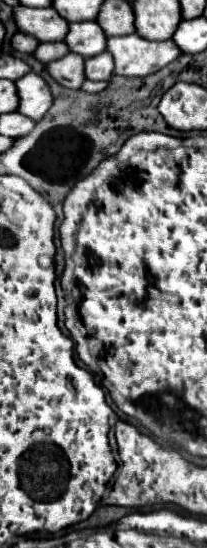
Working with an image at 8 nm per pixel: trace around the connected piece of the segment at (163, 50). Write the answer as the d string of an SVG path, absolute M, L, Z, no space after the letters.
M137 33L109 37L107 51L115 59L115 73L125 77L147 77L181 55L173 39L149 41Z

